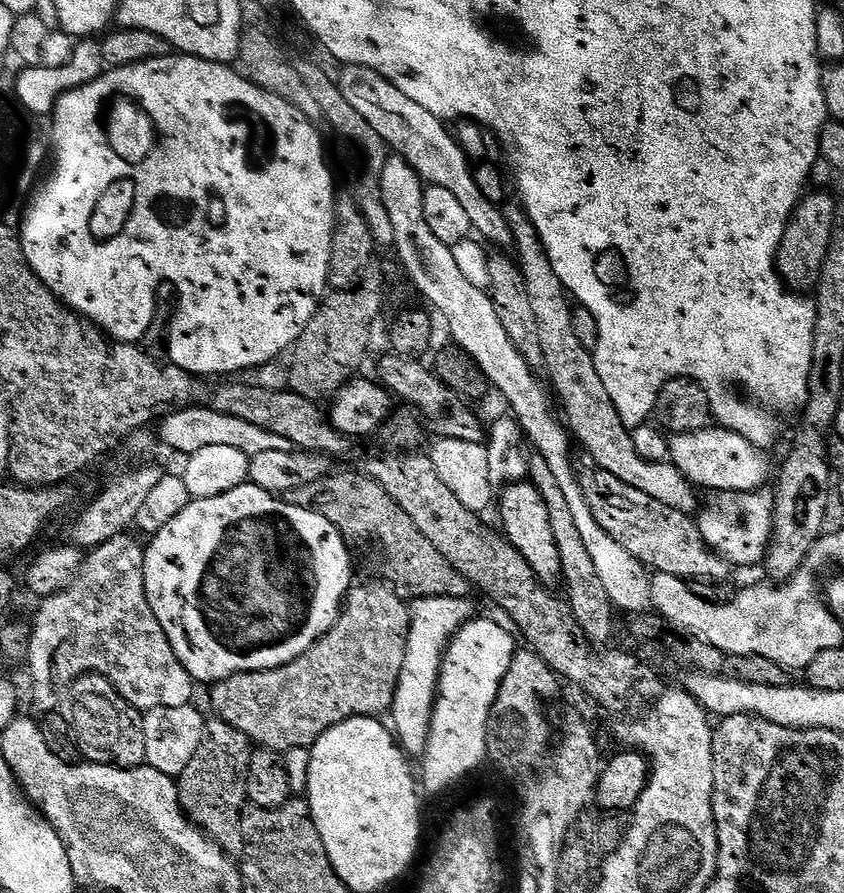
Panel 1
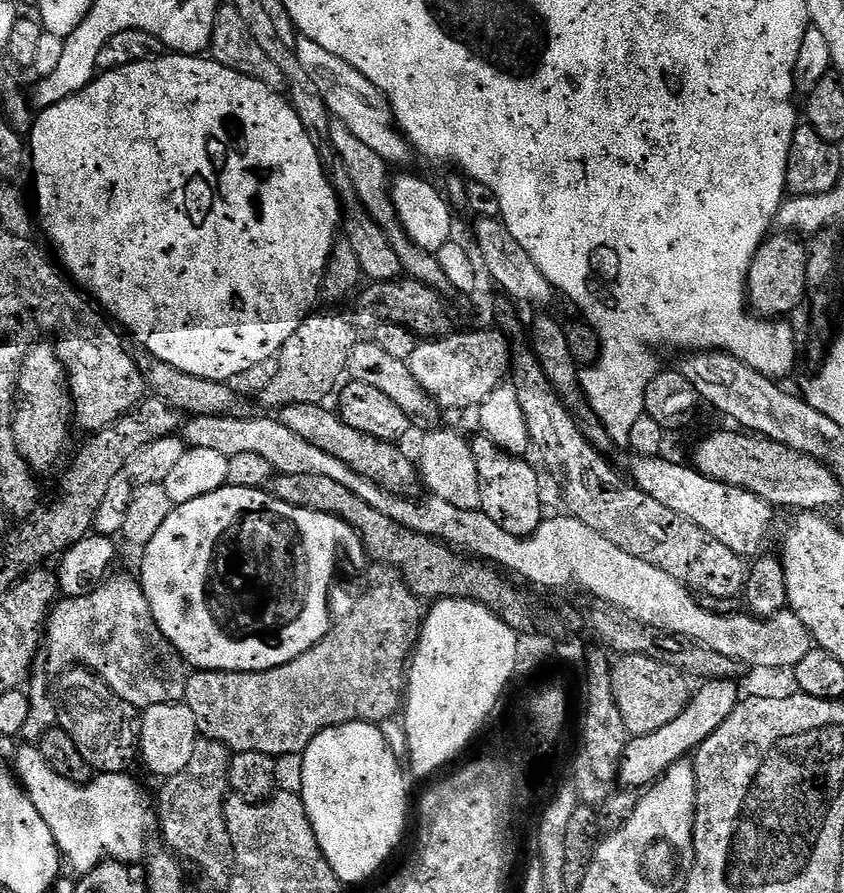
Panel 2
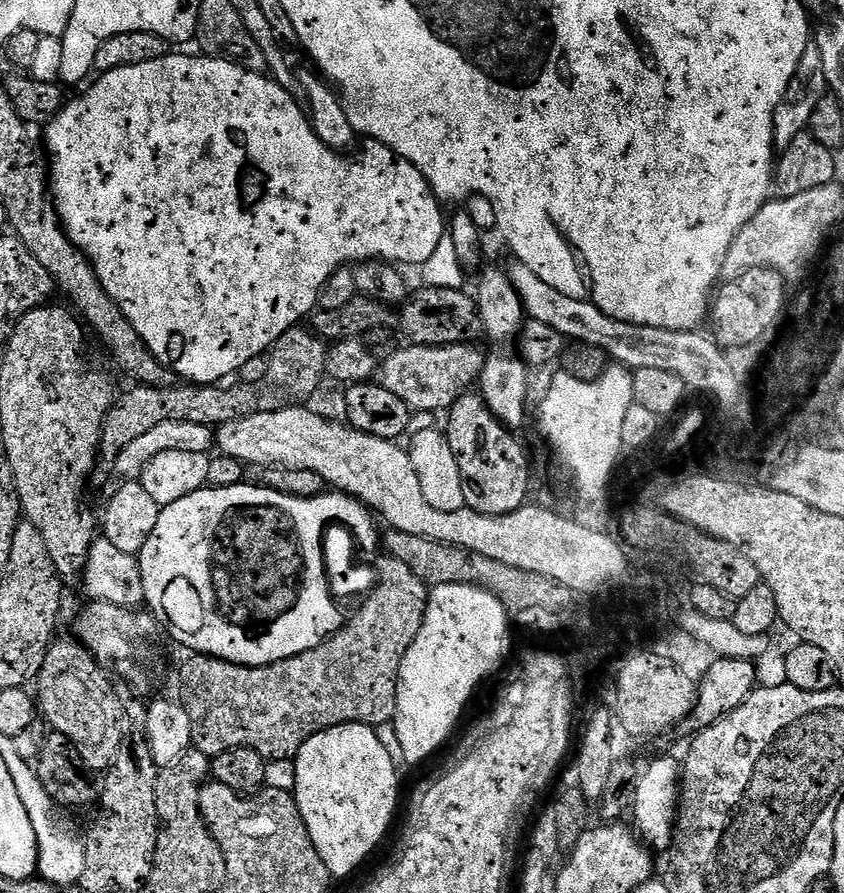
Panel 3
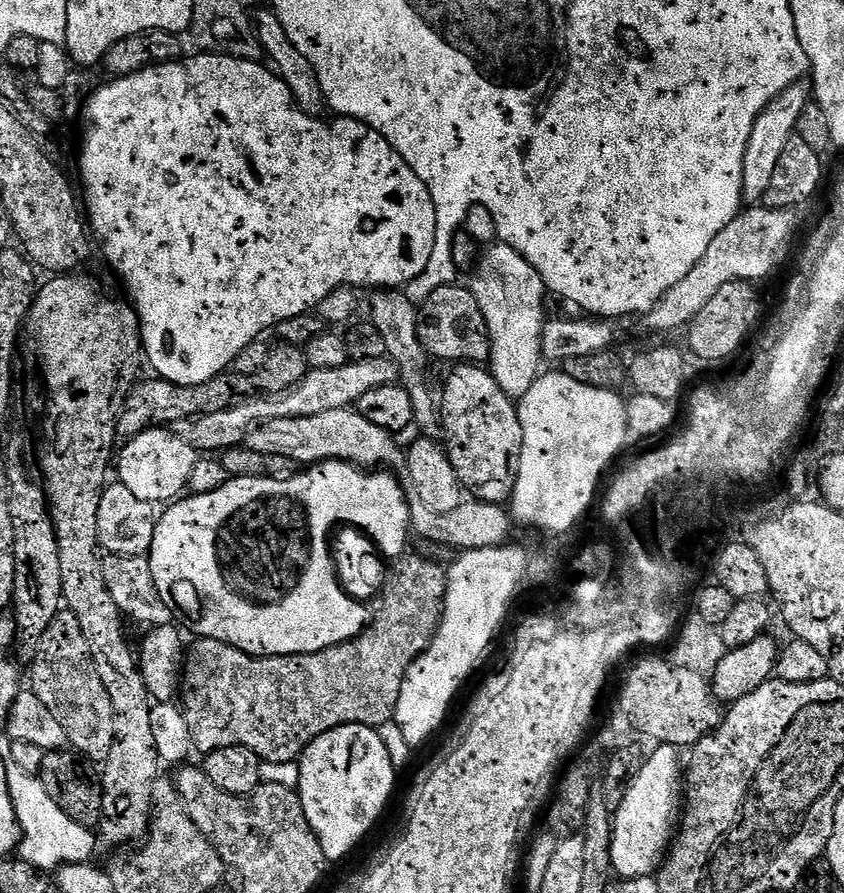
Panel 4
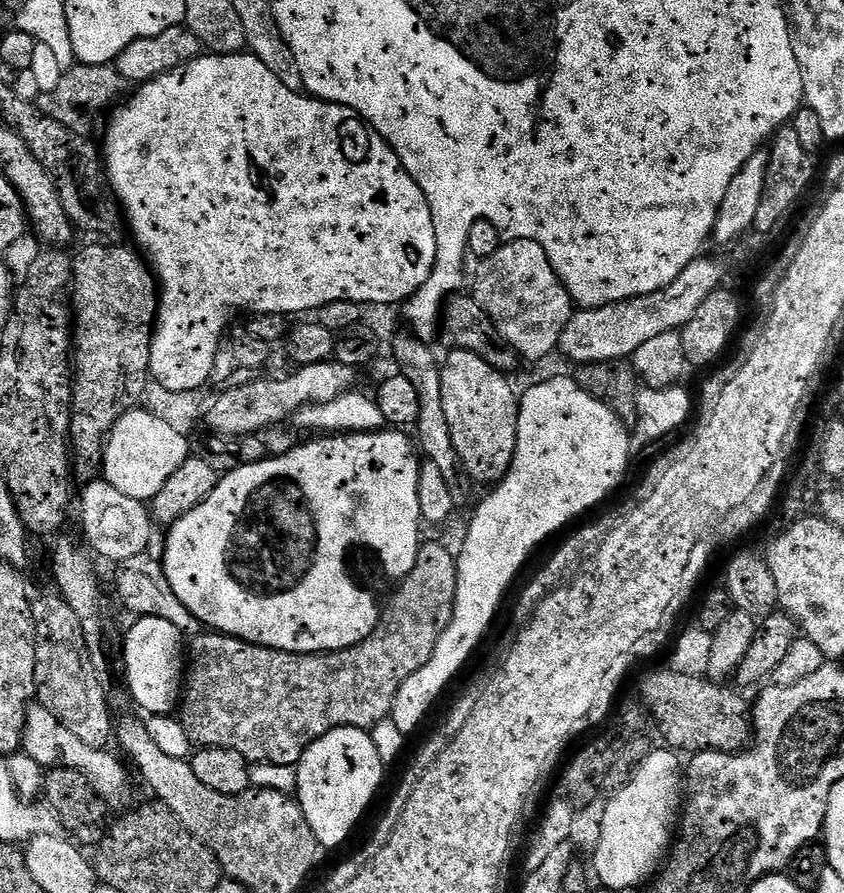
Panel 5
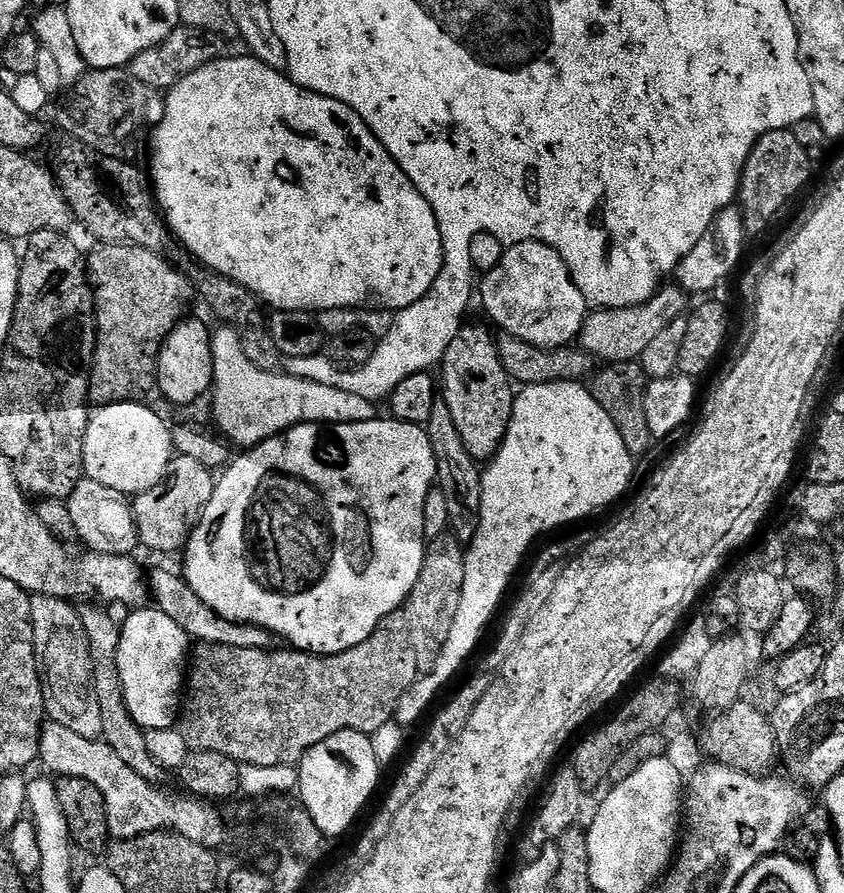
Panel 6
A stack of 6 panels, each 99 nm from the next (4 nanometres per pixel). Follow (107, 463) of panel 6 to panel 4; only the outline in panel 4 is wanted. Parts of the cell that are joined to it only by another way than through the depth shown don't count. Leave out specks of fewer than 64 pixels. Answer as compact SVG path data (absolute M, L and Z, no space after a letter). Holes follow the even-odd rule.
M164 426L148 428L119 449L118 480L126 486L126 490L131 490L136 497L142 498L142 502L164 506L175 501L188 488L188 479L190 474L194 474L197 459L196 449L176 435L175 431Z

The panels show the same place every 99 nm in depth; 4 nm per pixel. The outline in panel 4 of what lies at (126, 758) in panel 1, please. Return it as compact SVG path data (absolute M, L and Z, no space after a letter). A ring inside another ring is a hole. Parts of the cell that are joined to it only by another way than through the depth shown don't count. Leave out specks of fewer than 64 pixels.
M67 610L60 611L54 622L46 626L40 639L35 641L34 648L36 657L32 660L31 692L36 695L38 702L42 702L42 706L46 706L46 710L50 710L50 714L54 714L54 718L58 718L58 726L66 730L68 744L81 757L103 762L114 742L114 710L110 706L110 694L106 694L106 686L102 686L102 678L98 678L98 670L94 670L90 646L86 646L86 637L82 634L82 626L78 626L76 615Z

